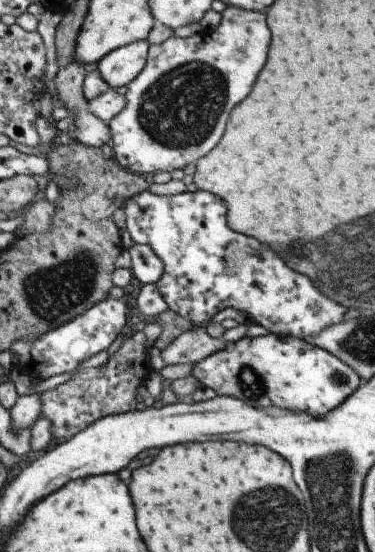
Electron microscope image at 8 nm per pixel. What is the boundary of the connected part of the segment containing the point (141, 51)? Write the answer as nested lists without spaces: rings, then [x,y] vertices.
[[[146,39],[135,41],[109,53],[109,56],[106,56],[95,69],[113,89],[127,87],[140,77],[147,64],[149,51],[150,45]]]

